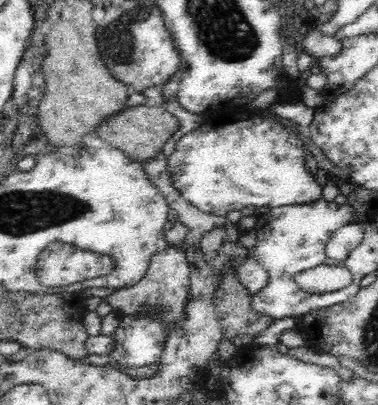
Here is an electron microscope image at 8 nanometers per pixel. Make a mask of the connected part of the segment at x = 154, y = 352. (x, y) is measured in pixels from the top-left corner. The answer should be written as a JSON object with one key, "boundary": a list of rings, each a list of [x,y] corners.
{"boundary":[[[123,315],[122,319],[118,329],[112,333],[116,338],[112,362],[138,367],[157,363],[165,346],[167,329],[159,319],[126,318]]]}

